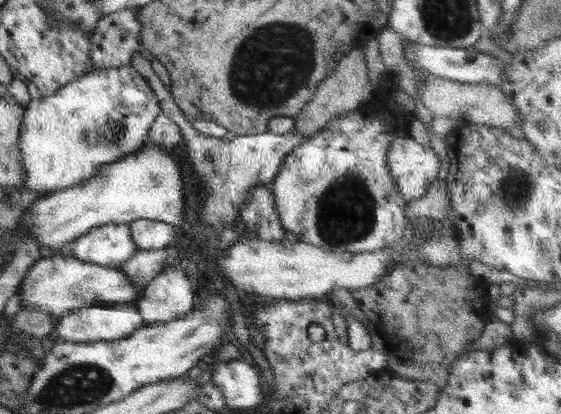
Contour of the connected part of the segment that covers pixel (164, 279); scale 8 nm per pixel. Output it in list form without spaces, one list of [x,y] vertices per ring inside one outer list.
[[[169,266],[155,276],[136,303],[145,324],[169,322],[183,317],[194,306],[195,293],[184,269]]]

